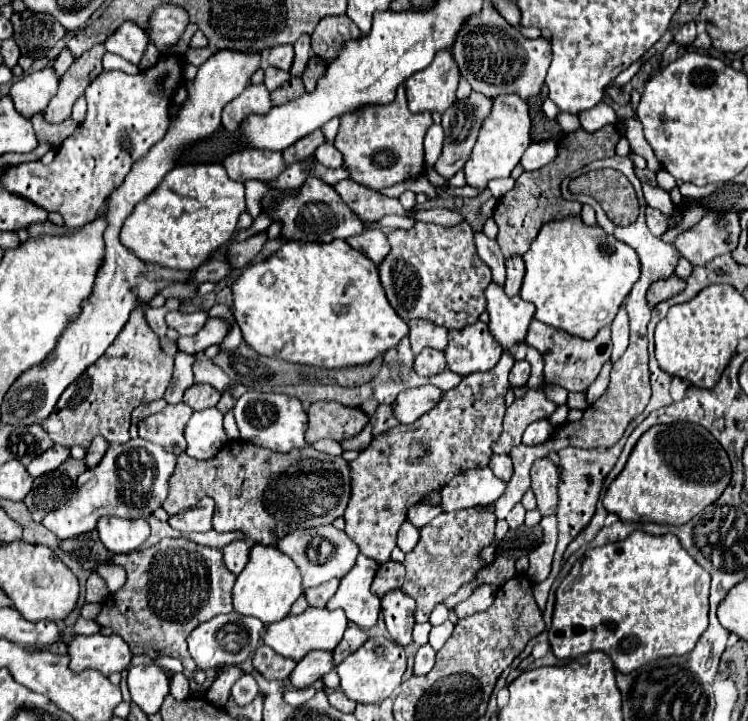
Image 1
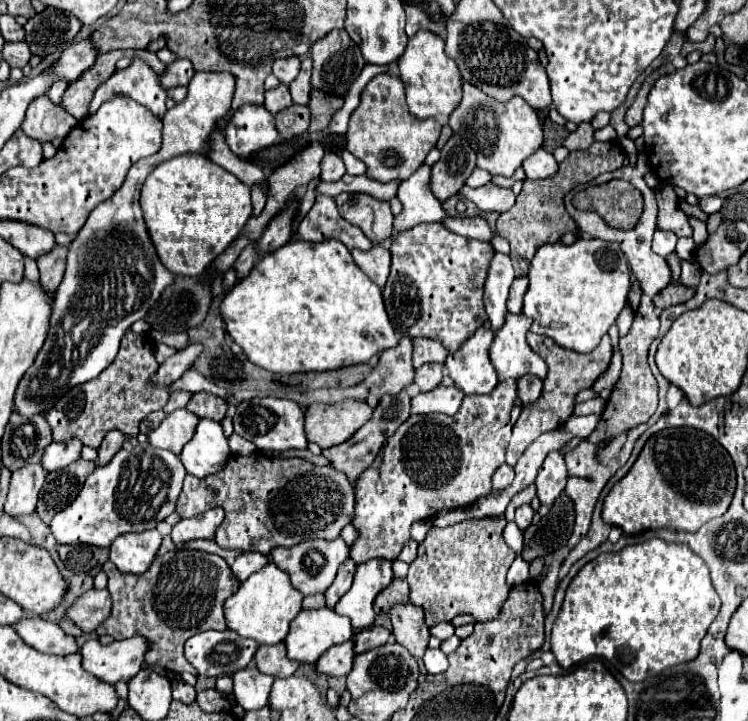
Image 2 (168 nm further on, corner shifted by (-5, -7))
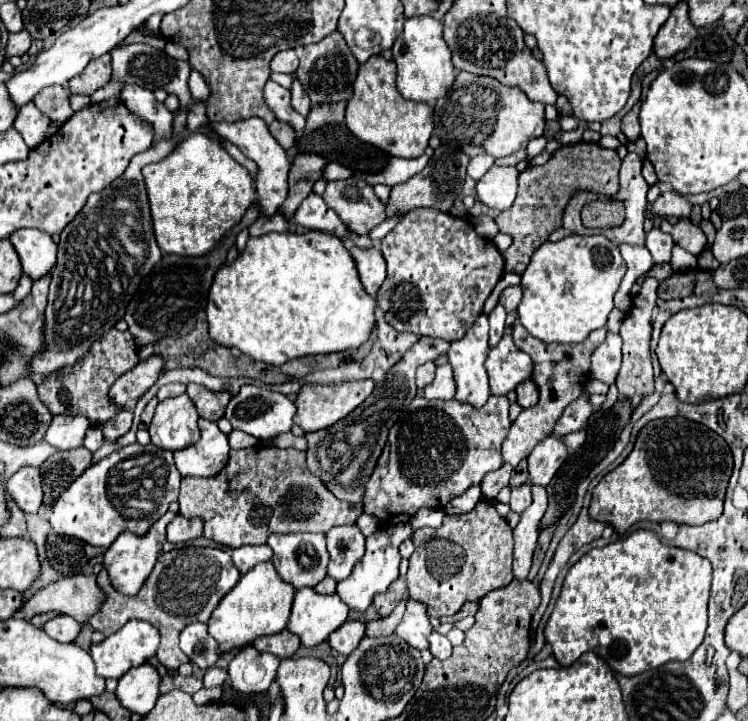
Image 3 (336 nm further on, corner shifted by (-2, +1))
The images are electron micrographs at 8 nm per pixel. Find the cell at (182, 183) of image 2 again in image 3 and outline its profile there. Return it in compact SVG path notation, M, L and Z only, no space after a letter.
M204 133L184 137L176 149L158 163L142 169L152 209L154 233L164 253L200 257L208 253L256 201L254 179L224 147Z

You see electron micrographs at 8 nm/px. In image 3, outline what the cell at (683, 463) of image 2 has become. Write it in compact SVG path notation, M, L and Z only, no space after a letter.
M684 417L656 419L640 429L632 453L614 471L606 473L594 487L588 513L594 521L614 527L620 535L638 521L674 521L678 525L704 525L722 515L722 503L730 475L732 453L718 433Z

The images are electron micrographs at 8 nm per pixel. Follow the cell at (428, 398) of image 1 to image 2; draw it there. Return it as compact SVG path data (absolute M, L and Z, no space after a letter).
M439 385L411 399L411 415L427 415L427 413L455 415L461 401L463 401L463 393L457 387Z

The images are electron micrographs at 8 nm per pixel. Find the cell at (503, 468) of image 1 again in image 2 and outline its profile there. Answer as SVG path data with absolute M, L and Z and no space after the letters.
M503 463L503 465L495 471L495 475L493 475L493 489L503 489L503 487L507 487L507 485L513 481L513 477L515 477L513 467L507 465L507 463Z

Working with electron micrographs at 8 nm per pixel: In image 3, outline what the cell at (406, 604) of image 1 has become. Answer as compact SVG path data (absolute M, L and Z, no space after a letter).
M408 599L406 603L406 611L402 617L402 623L398 625L396 633L410 643L416 649L426 649L428 647L428 635L432 633L432 625L430 619L426 615L426 605Z

